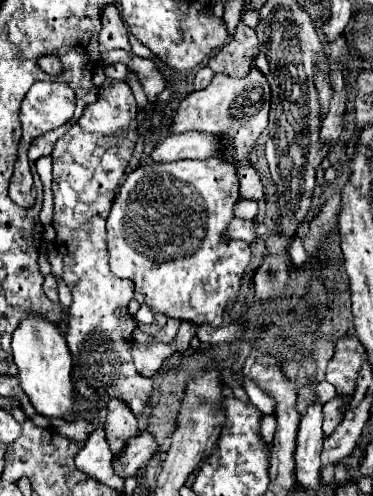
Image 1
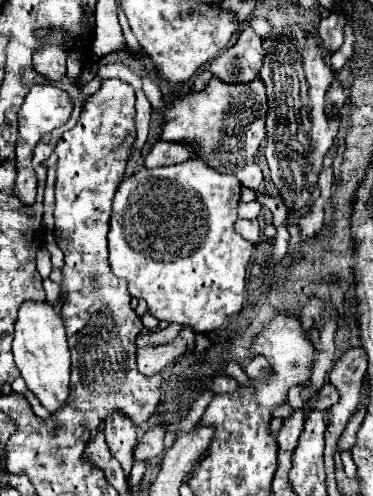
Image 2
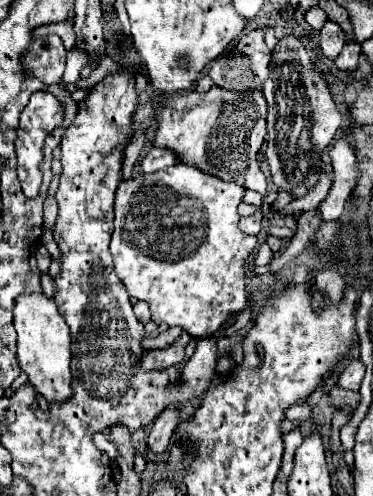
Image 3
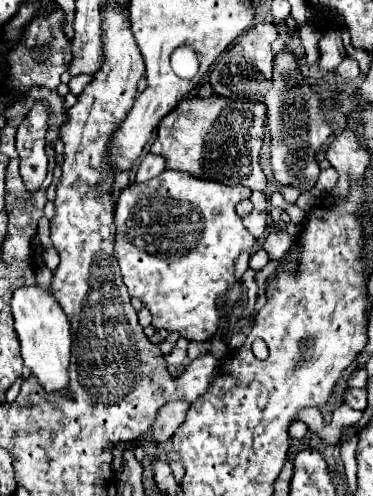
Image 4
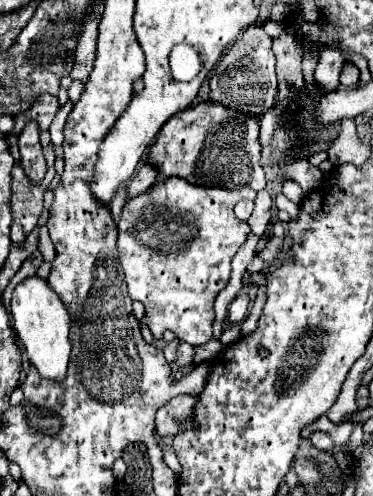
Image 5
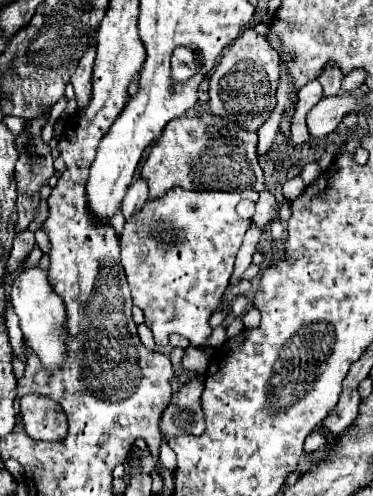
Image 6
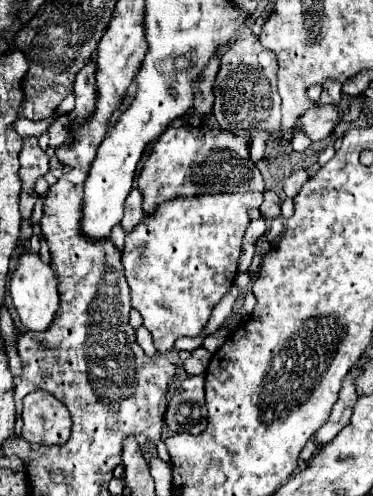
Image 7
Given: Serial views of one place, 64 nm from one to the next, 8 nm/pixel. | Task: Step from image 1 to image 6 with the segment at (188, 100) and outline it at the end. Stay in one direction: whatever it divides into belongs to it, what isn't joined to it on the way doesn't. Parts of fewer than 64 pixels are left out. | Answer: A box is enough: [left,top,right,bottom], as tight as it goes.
[142,114,264,198]

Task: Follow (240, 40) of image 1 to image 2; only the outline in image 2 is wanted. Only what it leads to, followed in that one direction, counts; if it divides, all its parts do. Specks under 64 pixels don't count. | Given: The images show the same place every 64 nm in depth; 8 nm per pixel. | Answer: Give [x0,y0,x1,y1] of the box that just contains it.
[210,26,264,84]

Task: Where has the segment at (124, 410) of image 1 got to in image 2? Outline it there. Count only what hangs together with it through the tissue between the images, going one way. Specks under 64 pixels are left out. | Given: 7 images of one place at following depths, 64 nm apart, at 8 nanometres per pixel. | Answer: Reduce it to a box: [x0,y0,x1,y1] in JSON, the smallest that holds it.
[104,412,136,476]

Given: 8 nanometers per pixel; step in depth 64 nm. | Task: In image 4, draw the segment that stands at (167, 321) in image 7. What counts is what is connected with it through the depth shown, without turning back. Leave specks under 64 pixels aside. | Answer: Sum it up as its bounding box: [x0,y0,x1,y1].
[114,170,256,342]

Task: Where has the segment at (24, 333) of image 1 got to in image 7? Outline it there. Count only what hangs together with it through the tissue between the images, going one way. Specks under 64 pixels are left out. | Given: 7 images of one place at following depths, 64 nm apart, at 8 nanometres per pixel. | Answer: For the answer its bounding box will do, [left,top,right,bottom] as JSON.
[10,250,58,332]

